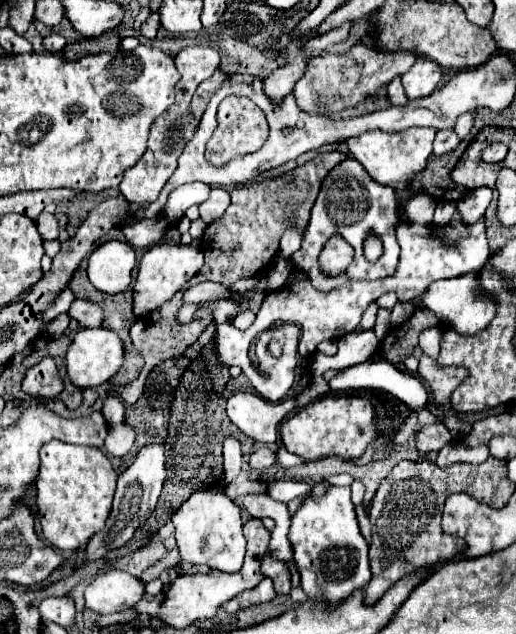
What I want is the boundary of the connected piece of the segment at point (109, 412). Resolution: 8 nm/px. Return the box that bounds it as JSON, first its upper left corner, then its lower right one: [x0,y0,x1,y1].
[101,395,123,425]

